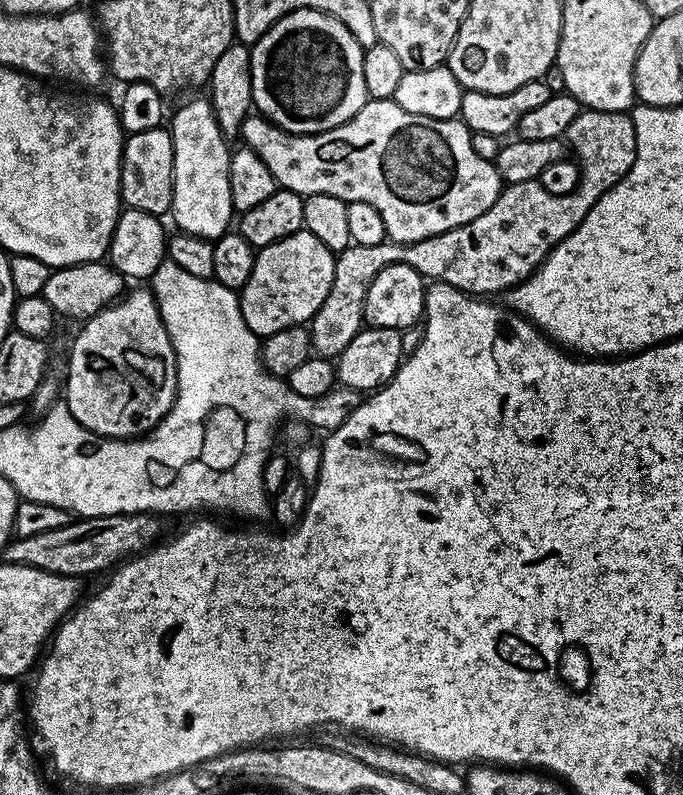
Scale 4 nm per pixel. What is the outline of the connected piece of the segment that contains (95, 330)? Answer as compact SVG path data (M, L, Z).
M134 287L136 289L132 293L129 291L123 298L83 321L79 325L80 333L68 352L66 403L70 414L74 414L82 426L113 440L131 440L151 432L176 403L174 346L170 342L170 334L166 334L156 299L147 287L142 287Z

